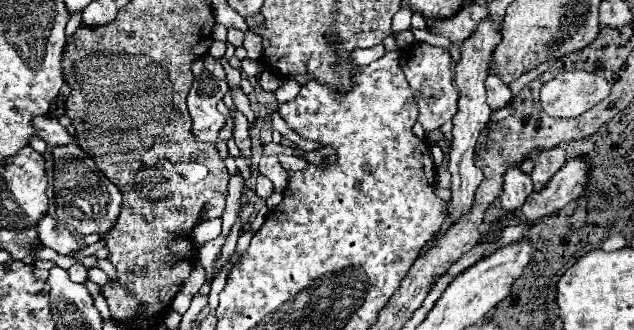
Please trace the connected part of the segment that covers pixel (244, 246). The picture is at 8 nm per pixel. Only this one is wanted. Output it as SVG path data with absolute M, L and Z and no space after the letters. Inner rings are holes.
M246 230L246 232L244 232L240 238L238 238L238 242L236 242L236 250L234 250L234 254L232 254L232 256L230 256L230 258L224 262L224 268L226 268L226 266L232 262L232 258L234 258L236 254L242 254L242 252L246 252L246 250L248 250L252 236L254 236L254 234L252 234L250 230Z

